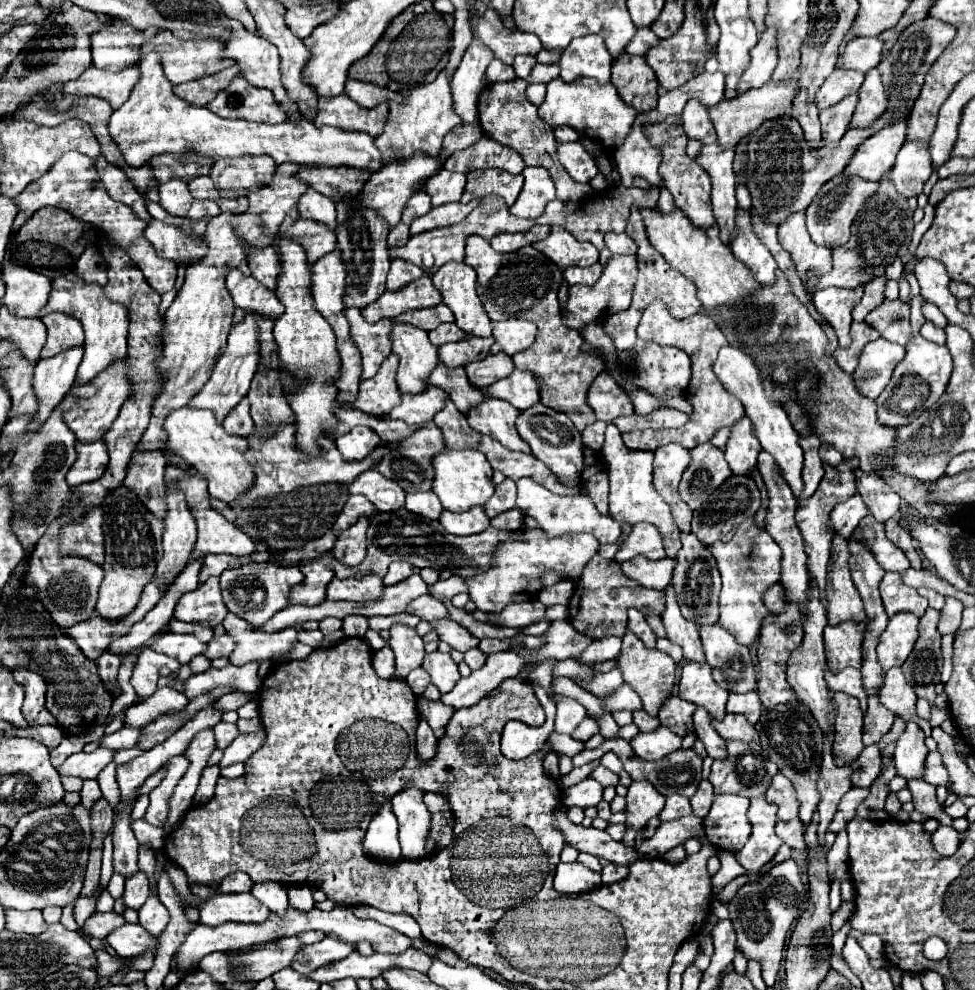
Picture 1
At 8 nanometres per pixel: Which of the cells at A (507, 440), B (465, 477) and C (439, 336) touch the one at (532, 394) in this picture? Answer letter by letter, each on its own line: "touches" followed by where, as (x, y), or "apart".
A: touches (504, 401)
B: apart
C: apart

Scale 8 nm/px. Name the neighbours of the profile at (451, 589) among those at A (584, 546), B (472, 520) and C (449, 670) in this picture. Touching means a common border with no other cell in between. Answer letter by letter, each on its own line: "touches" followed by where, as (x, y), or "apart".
A: touches (466, 586)
B: apart
C: apart

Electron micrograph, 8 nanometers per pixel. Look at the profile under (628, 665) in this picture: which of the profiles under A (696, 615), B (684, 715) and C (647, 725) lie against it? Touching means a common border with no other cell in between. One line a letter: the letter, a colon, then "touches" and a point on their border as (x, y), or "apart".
A: apart
B: touches (662, 704)
C: touches (648, 713)

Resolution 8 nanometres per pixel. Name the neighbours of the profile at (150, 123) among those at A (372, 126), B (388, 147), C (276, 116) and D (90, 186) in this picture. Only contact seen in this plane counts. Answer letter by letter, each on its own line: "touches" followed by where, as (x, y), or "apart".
A: touches (345, 129)
B: touches (380, 152)
C: touches (243, 119)
D: apart

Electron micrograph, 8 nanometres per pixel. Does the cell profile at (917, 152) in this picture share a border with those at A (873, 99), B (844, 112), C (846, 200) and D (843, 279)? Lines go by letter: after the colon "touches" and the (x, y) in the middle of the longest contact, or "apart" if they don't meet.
A: apart
B: apart
C: apart
D: touches (895, 187)

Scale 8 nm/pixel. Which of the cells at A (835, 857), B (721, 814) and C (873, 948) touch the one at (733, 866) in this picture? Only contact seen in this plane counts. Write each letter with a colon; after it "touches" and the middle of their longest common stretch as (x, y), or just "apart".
A: apart
B: touches (726, 850)
C: apart

